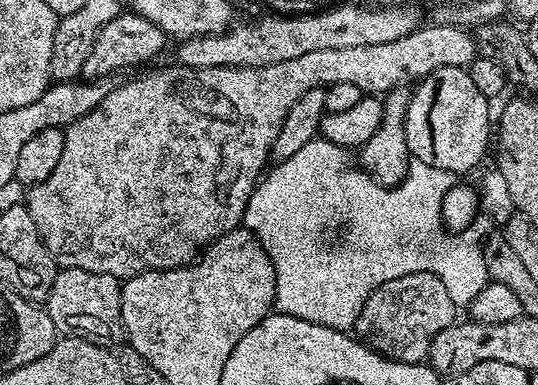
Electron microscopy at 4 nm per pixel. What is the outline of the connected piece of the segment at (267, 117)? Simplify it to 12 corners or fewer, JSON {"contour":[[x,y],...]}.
{"contour":[[459,24],[270,67],[171,63],[64,129],[26,204],[127,279],[243,222],[290,107],[478,55]]}

